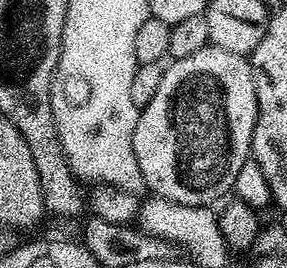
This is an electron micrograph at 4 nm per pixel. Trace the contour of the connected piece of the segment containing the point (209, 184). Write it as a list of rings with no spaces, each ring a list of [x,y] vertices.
[[[209,43],[194,55],[189,55],[180,61],[171,61],[164,68],[161,87],[157,87],[157,95],[153,95],[153,99],[149,99],[147,106],[139,111],[137,127],[133,131],[133,151],[137,155],[137,167],[141,167],[144,186],[148,190],[151,189],[150,192],[154,196],[163,197],[166,201],[181,203],[182,205],[210,206],[215,203],[211,201],[217,200],[218,197],[224,196],[223,198],[226,198],[228,196],[226,193],[230,194],[235,188],[235,180],[241,171],[241,167],[251,157],[251,140],[253,139],[253,127],[256,119],[257,95],[255,94],[255,84],[251,74],[251,62],[244,54],[225,51],[221,47]]]

